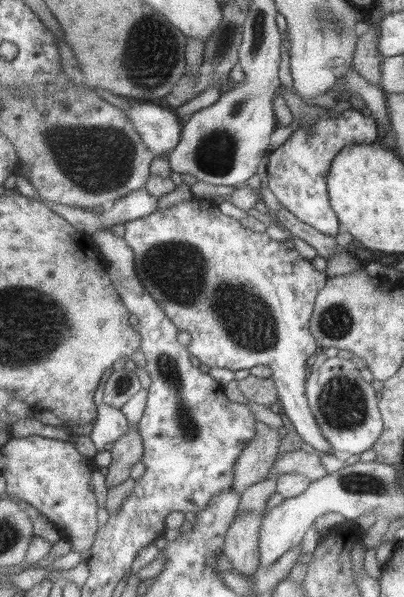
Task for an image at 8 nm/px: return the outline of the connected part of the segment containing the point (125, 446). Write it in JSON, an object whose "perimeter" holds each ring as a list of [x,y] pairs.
{"perimeter":[[[129,424],[130,430],[122,438],[113,443],[110,450],[112,463],[109,465],[108,475],[105,476],[105,486],[116,488],[125,480],[131,478],[130,471],[138,462],[142,461],[143,440],[137,429],[137,424]]]}

